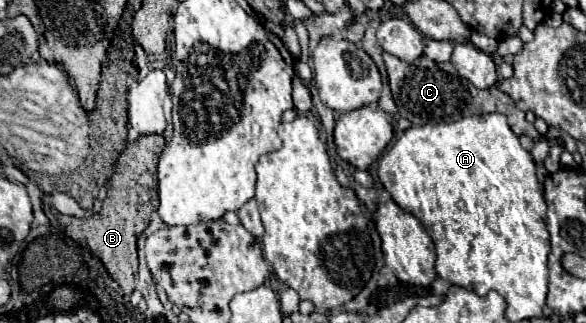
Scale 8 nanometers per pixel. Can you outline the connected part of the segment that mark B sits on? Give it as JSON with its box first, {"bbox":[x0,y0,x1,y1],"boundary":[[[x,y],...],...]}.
{"bbox":[85,135,165,293],"boundary":[[[143,135],[137,141],[129,143],[117,159],[107,199],[97,213],[99,221],[87,221],[89,227],[85,229],[85,241],[89,249],[103,261],[109,275],[125,293],[133,291],[133,281],[137,275],[137,237],[147,229],[151,213],[159,207],[157,179],[153,173],[157,171],[159,153],[163,147],[165,138],[161,135]]]}

